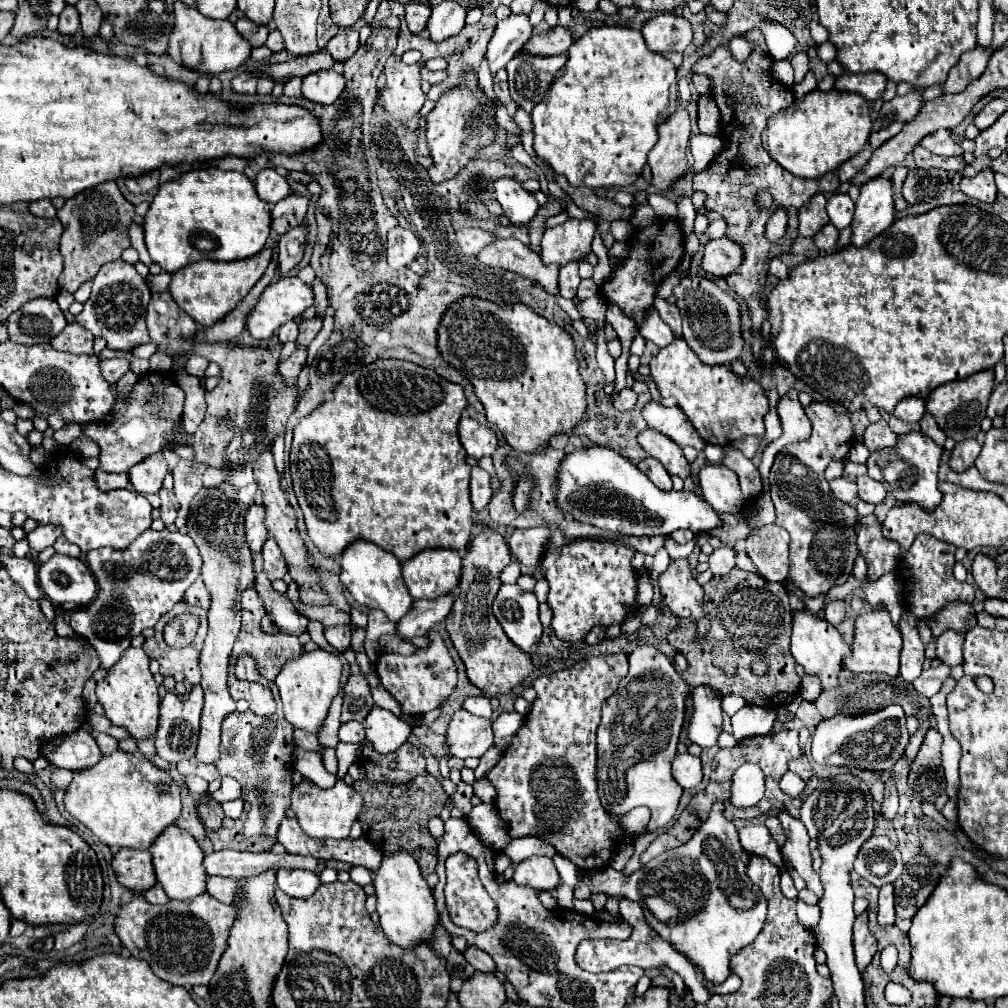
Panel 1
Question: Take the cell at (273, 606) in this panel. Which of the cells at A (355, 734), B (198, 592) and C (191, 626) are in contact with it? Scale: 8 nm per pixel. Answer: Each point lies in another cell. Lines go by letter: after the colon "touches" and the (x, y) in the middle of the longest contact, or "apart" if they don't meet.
A: apart
B: apart
C: apart

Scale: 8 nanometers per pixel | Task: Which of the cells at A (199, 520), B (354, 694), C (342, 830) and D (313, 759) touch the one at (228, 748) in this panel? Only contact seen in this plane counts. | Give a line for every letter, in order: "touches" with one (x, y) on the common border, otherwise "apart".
A: touches (220, 736)
B: apart
C: touches (289, 796)
D: touches (293, 758)

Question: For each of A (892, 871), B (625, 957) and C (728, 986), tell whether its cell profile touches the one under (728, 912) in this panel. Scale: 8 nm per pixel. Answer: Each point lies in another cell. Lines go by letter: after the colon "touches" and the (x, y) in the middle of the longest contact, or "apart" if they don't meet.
A: apart
B: touches (665, 939)
C: touches (719, 983)

